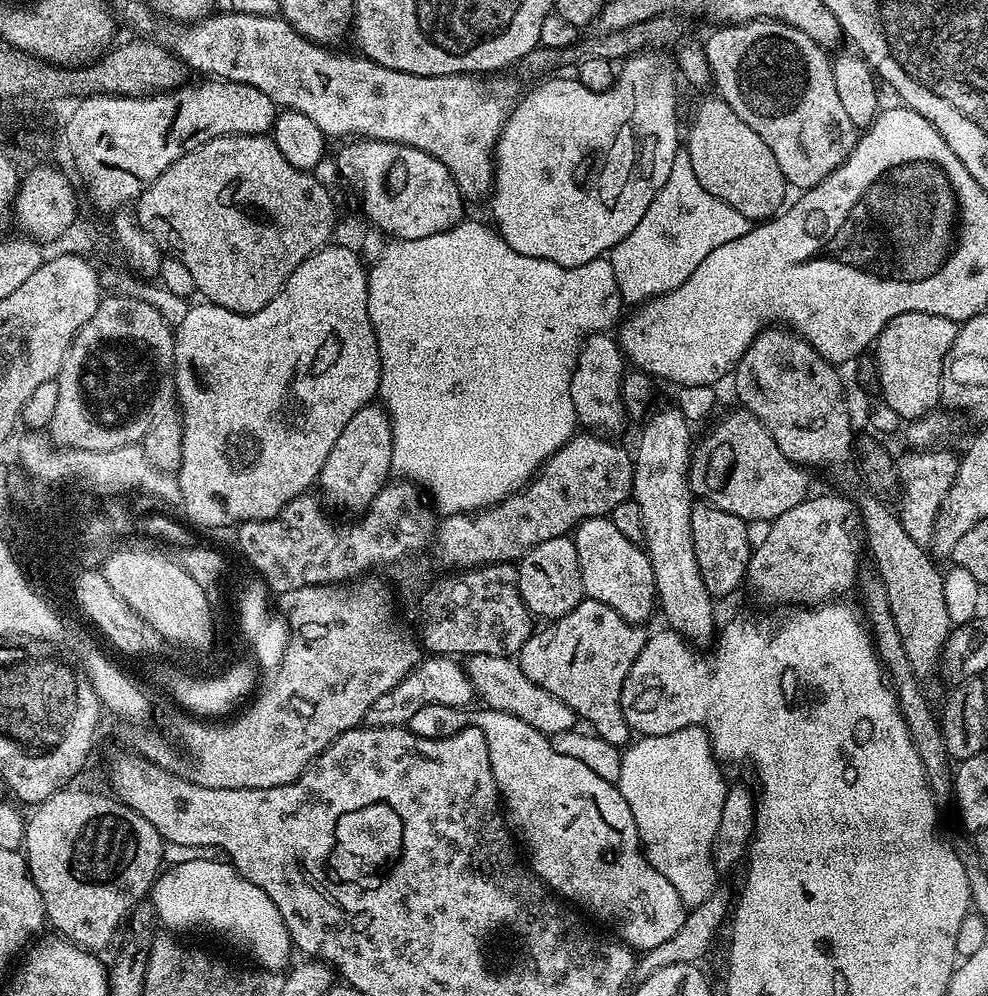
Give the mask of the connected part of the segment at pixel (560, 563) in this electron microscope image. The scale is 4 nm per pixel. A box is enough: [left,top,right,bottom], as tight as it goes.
[518,535,585,618]

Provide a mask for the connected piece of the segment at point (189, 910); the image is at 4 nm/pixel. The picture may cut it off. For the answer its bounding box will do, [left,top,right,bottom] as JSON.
[150,854,294,970]

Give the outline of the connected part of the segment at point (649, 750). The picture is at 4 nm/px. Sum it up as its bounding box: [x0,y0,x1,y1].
[618,727,730,906]

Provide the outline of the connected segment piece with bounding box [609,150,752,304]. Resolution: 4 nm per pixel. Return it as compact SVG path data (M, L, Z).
M678 150L667 182L647 208L638 226L611 249L609 260L623 301L640 304L653 296L664 295L670 290L677 289L698 268L698 264L710 254L710 251L742 237L751 227L751 221L739 214L738 210L727 206L726 202L706 191L694 175L688 152Z

